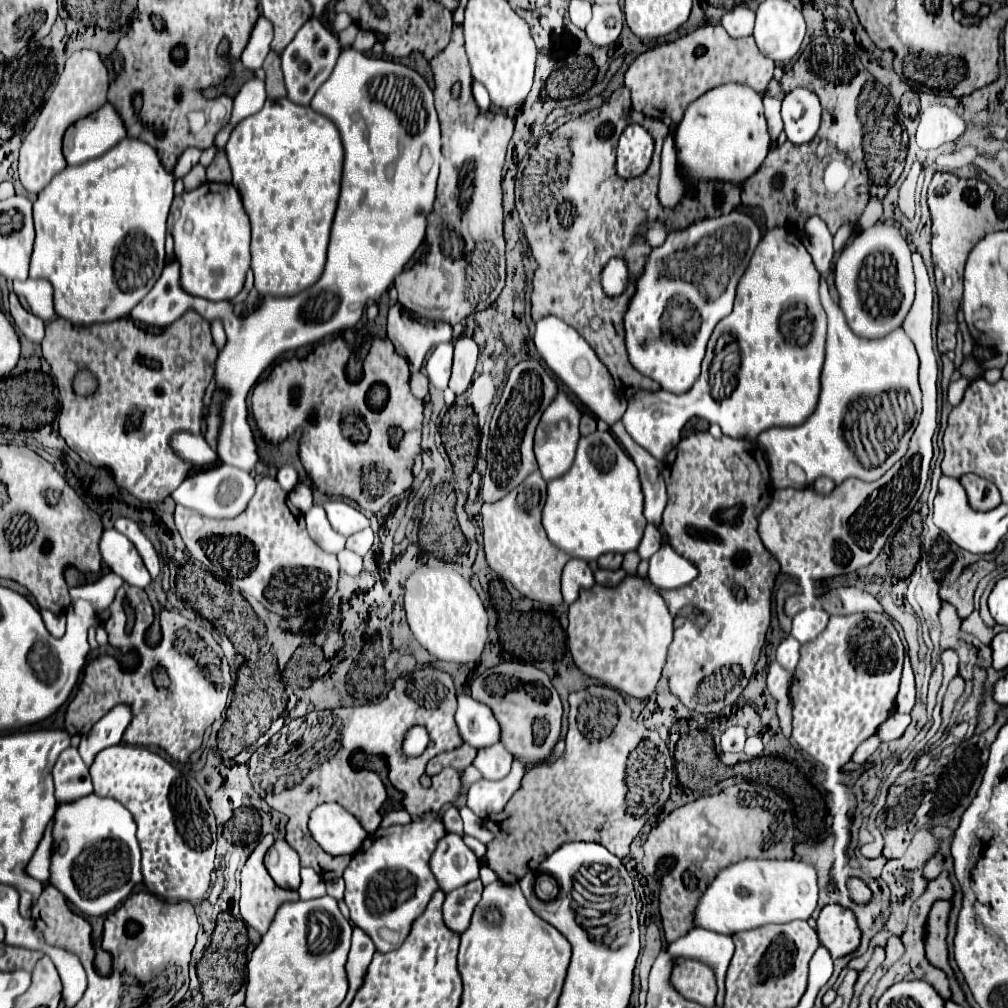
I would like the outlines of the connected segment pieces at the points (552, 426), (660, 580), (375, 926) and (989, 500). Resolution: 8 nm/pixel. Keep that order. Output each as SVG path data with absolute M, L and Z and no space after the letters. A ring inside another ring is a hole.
M559 391L555 400L549 404L549 408L543 412L541 422L547 424L547 432L543 432L541 428L537 430L537 444L535 444L535 456L537 456L537 464L541 470L541 476L545 482L563 476L575 458L575 450L577 450L577 442L579 442L579 408L573 404L573 400L563 392ZM545 436L545 442L539 442L539 438Z
M663 544L649 560L649 578L661 590L687 586L697 576L697 568L679 556L669 544Z
M423 814L421 818L405 824L405 826L389 826L379 828L377 832L369 834L361 848L353 854L349 866L345 868L345 904L349 906L351 920L355 926L363 928L371 940L375 942L375 948L381 952L395 950L401 946L401 942L407 938L411 922L425 910L429 896L439 888L431 870L429 870L429 854L433 846L437 844L437 838L445 834L443 822L439 814Z
M965 474L965 478L961 478L959 482L965 484L969 504L971 504L973 510L983 510L985 512L985 510L993 510L995 506L1001 504L999 492L985 478L977 478L975 474Z

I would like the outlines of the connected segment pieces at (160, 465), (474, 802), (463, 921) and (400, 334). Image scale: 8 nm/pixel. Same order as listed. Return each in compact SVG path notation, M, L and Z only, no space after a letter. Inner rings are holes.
M187 310L161 334L149 334L135 328L131 318L93 326L73 326L63 318L57 318L45 328L43 358L49 362L51 374L55 376L59 386L59 434L67 442L67 446L91 466L111 470L117 486L125 488L141 502L163 502L169 494L173 494L173 490L177 490L189 470L185 470L185 462L181 462L171 452L169 438L177 430L199 432L203 416L203 396L213 380L213 362L217 358L217 346L213 344L209 322L203 320L195 310ZM113 340L121 342L121 352L111 350ZM175 356L185 358L183 368L173 362ZM81 370L95 372L97 390L89 396L79 396L73 390L73 378Z
M519 758L513 760L511 774L503 780L477 780L467 794L467 806L479 816L487 818L491 812L501 812L505 808L505 802L515 794L515 790L521 786L521 778L525 776L527 768L533 764L525 764Z
M473 880L447 894L443 904L443 920L451 930L461 934L469 926L473 908L481 900L481 892L483 884L479 880Z
M399 304L389 310L387 336L395 344L395 350L407 358L411 372L417 372L425 354L439 342L451 342L453 330L445 322L419 320L405 312Z

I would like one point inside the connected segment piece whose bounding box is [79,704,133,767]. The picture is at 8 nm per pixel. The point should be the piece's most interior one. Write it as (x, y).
(108, 731)

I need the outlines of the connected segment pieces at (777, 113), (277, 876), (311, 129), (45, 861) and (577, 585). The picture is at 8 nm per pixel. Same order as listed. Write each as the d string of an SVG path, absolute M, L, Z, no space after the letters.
M763 96L763 108L765 108L765 120L771 132L771 138L777 140L779 132L783 130L783 120L781 120L781 100Z
M275 840L275 844L265 854L265 868L277 886L297 890L299 888L299 856L297 852L283 840Z
M287 98L267 100L257 114L245 118L233 130L225 152L233 172L233 186L239 190L250 220L253 234L250 244L253 256L251 270L255 274L255 290L263 296L293 296L309 288L323 272L329 230L339 198L343 168L339 130L329 118L313 112L311 106L297 106Z
M51 824L27 866L27 874L41 882L47 882L47 878L49 878L49 848L51 848Z
M569 560L563 568L561 576L561 592L563 592L563 602L573 604L579 596L581 588L591 588L595 584L593 572L585 560Z

